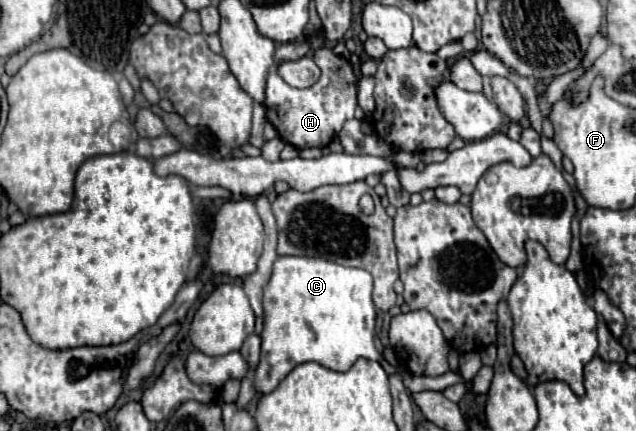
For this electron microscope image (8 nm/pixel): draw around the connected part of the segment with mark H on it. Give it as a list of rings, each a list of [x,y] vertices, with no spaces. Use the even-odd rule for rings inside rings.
[[[332,49],[314,51],[316,65],[320,67],[320,79],[308,89],[292,89],[284,83],[278,71],[272,67],[266,83],[266,119],[278,129],[280,137],[296,149],[306,147],[328,147],[330,141],[340,133],[342,125],[354,119],[358,107],[358,77],[348,59],[336,55]]]

